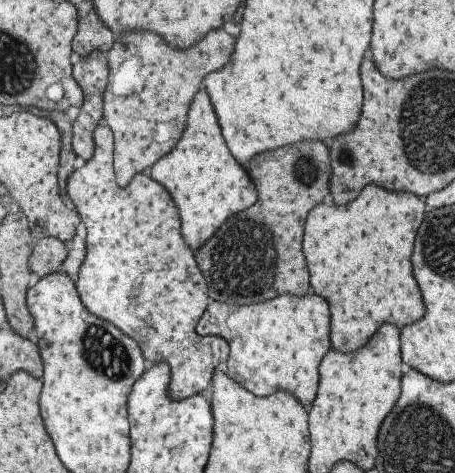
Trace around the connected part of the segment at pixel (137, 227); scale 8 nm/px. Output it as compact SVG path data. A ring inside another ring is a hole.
M107 126L95 127L92 132L92 141L94 144L93 156L80 166L79 169L75 169L67 179L66 182L66 194L69 200L75 206L76 213L85 226L85 238L86 238L86 254L79 265L77 278L74 285L77 294L80 298L81 304L85 306L85 310L101 318L101 320L107 320L111 322L113 326L117 326L123 334L127 334L131 340L135 340L135 344L139 347L142 359L147 358L148 365L157 364L158 362L165 362L170 370L170 379L167 382L167 394L169 394L169 400L181 400L188 396L199 394L201 390L204 390L211 384L211 376L217 368L222 368L229 356L229 346L227 341L217 335L198 335L196 332L197 321L201 318L205 307L208 305L207 287L195 260L193 260L193 252L189 250L189 246L181 240L181 234L179 234L179 218L177 218L177 210L173 206L173 200L169 198L169 194L165 192L165 188L161 188L161 184L153 182L149 176L145 174L137 174L133 176L133 180L125 186L125 188L118 187L114 182L114 172L112 167L111 158L111 146L113 146L113 140L111 140L111 132Z

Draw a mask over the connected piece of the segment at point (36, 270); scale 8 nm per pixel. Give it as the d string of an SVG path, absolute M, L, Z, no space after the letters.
M53 237L41 238L33 243L27 268L30 273L43 278L43 276L57 273L57 268L65 258L67 258L67 251L64 242Z

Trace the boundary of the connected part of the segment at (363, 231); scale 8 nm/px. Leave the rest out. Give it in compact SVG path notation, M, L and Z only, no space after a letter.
M367 184L361 194L345 206L347 210L333 210L333 204L317 204L309 210L303 230L303 256L309 268L311 290L329 304L331 312L331 348L349 352L361 348L381 322L391 322L397 328L415 322L423 316L423 302L417 282L411 274L411 248L419 222L423 220L425 204L413 194L385 192L375 184Z

